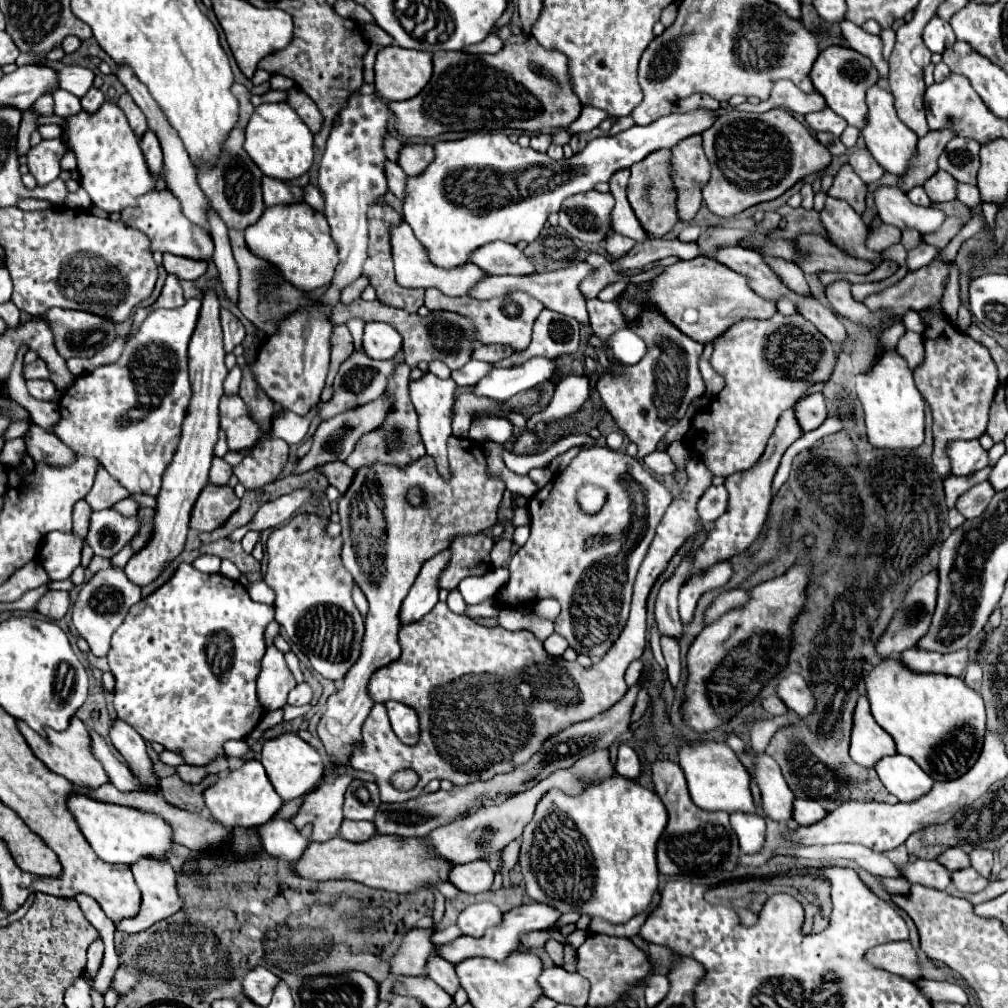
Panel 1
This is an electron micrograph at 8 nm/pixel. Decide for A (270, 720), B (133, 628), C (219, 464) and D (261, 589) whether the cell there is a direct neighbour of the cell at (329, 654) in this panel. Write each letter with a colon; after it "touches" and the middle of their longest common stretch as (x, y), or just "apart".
A: apart
B: touches (274, 611)
C: apart
D: touches (271, 588)

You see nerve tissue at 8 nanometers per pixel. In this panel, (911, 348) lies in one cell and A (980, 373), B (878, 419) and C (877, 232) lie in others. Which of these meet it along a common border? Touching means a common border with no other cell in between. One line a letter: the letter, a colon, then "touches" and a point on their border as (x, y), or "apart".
A: touches (922, 353)
B: touches (904, 359)
C: apart

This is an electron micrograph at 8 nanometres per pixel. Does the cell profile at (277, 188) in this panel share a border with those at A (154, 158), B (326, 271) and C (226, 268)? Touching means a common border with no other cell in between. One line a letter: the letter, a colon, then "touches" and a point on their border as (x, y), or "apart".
A: apart
B: touches (284, 204)
C: apart

